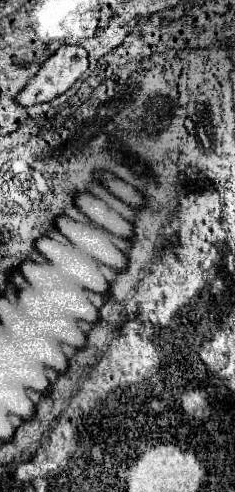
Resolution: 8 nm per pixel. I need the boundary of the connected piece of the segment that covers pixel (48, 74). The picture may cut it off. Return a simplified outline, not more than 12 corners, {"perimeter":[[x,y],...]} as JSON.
{"perimeter":[[62,47],[18,93],[20,105],[48,103],[86,69],[82,47]]}

